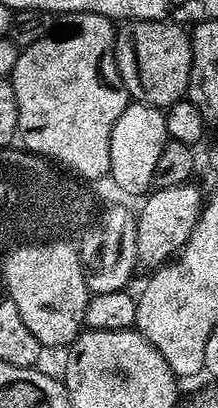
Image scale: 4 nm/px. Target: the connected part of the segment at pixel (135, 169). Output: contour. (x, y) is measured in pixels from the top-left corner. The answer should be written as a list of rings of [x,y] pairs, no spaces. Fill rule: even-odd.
[[[130,102],[119,114],[119,122],[115,122],[115,130],[111,130],[111,162],[109,176],[119,187],[131,195],[140,197],[150,191],[155,166],[159,163],[159,154],[163,150],[169,131],[165,125],[165,113],[154,108],[152,104]]]

